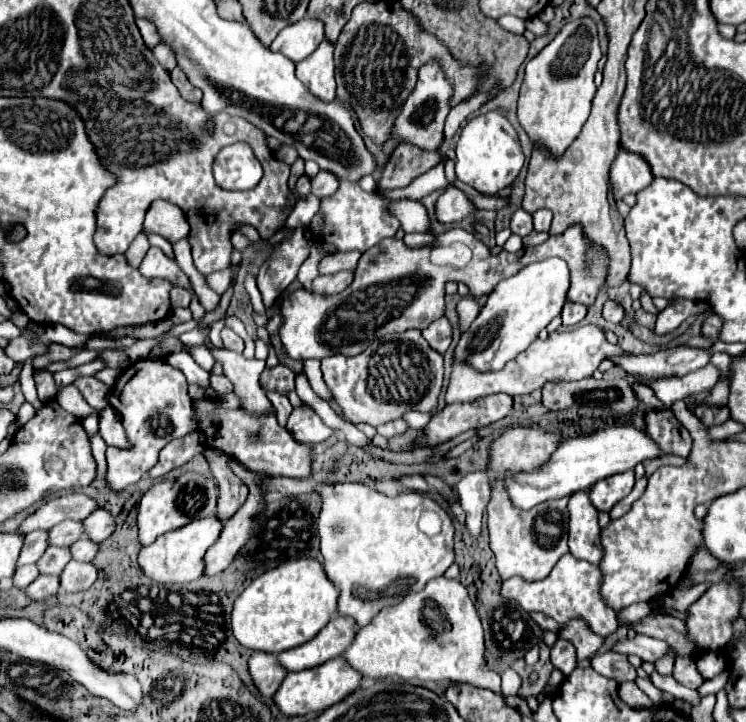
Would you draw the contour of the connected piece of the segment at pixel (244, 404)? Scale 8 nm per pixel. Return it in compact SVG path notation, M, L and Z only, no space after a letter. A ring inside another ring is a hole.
M210 344L208 350L214 356L214 360L222 364L224 374L234 384L234 394L240 400L240 408L252 412L254 416L268 416L274 410L274 406L258 384L260 372L264 370L266 362L256 358L246 360L242 354L230 352L226 348L218 348L214 344Z

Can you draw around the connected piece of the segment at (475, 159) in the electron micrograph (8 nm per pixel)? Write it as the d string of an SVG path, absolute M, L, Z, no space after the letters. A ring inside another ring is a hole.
M502 109L472 118L460 134L456 144L456 176L464 184L474 186L482 194L496 194L500 188L512 184L524 164L524 152L520 148L516 130L504 118Z

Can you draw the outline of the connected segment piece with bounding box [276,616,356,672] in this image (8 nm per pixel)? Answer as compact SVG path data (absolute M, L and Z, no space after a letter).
M334 616L310 642L280 652L278 664L288 672L298 672L324 664L330 658L340 656L354 640L356 624L346 616Z

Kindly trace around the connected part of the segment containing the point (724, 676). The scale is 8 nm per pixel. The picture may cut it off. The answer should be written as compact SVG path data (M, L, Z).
M724 670L722 674L718 674L718 676L714 676L712 680L706 680L702 686L700 686L700 696L706 696L706 694L716 694L720 688L724 688L724 684L728 682L728 678L730 678L730 674L728 674L728 670Z

